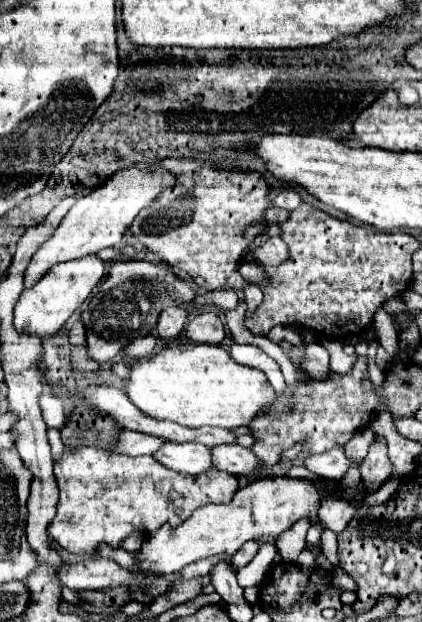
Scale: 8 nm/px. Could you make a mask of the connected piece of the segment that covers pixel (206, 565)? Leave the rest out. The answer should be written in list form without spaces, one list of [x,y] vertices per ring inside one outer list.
[[[218,554],[218,558],[204,558],[204,560],[198,560],[194,564],[188,564],[182,570],[182,576],[202,576],[202,574],[206,574],[216,564],[216,560],[228,560],[228,556],[226,554],[222,554],[222,556]]]

